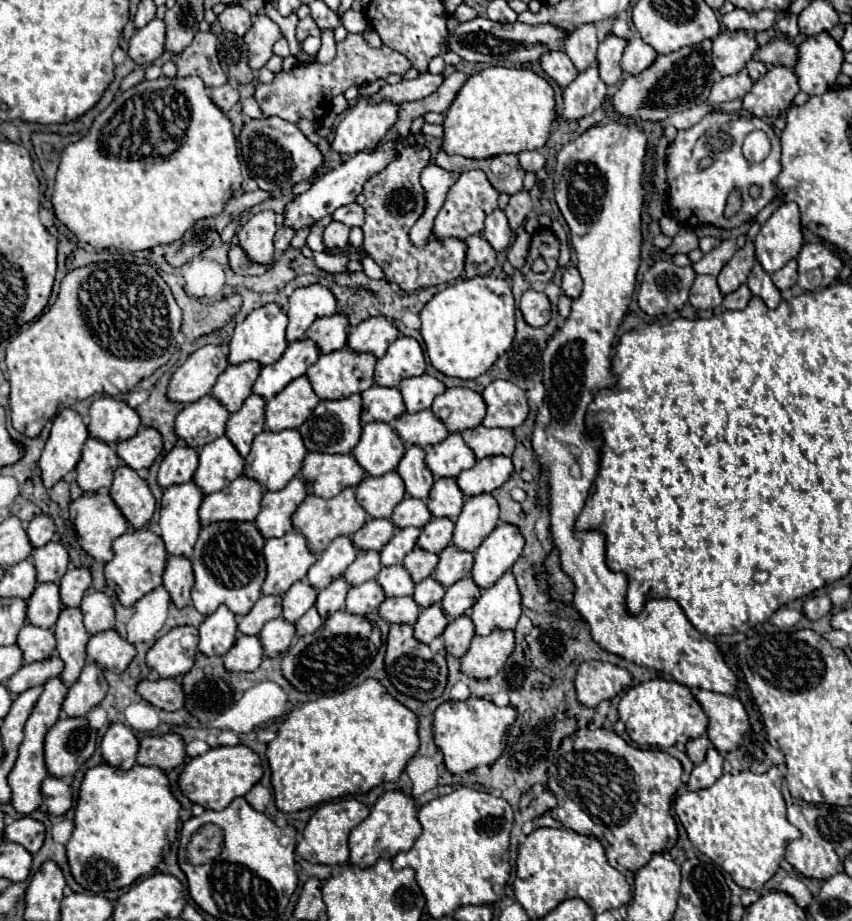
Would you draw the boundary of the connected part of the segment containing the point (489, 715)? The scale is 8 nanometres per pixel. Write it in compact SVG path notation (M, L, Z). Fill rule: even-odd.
M470 697L466 701L446 701L434 711L434 739L444 753L450 773L462 775L480 765L492 765L506 747L506 733L516 721L518 711L512 705L498 707L488 699Z

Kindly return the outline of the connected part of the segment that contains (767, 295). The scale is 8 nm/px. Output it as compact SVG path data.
M756 263L748 275L748 287L754 295L758 295L760 299L764 299L764 303L768 303L768 307L776 307L782 297L780 297L780 291L776 289L776 285L772 283L770 275L762 269L760 263Z

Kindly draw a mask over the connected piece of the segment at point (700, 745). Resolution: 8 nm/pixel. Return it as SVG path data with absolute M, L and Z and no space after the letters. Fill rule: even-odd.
M702 735L702 737L690 739L690 741L686 743L686 753L688 753L690 761L692 761L694 765L698 765L698 763L704 761L708 747L710 747L710 739L708 739L706 735Z

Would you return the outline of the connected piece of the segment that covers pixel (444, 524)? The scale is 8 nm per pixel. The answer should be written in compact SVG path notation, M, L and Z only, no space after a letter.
M434 517L428 525L422 527L422 535L418 537L418 547L430 551L430 553L440 553L446 545L452 541L452 531L454 531L454 521L448 517Z

